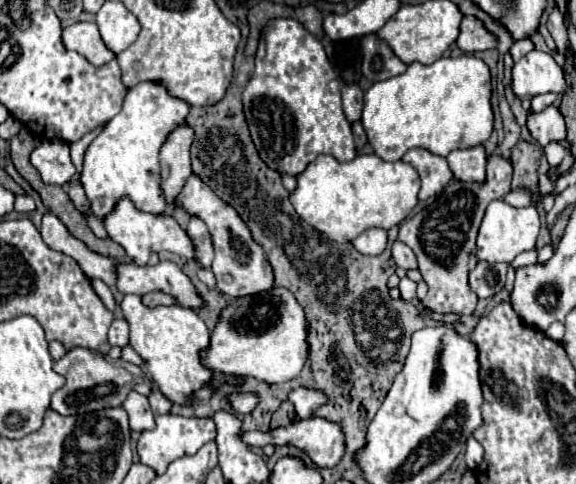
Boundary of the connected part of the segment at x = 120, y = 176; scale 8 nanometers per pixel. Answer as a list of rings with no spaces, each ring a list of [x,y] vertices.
[[[138,82],[132,86],[124,98],[122,110],[104,124],[102,132],[92,140],[84,156],[82,186],[92,204],[92,212],[98,218],[104,218],[118,198],[130,198],[138,210],[152,214],[162,214],[166,202],[162,202],[160,188],[160,162],[158,152],[166,142],[170,132],[174,132],[186,120],[190,106],[168,94],[164,82]]]

